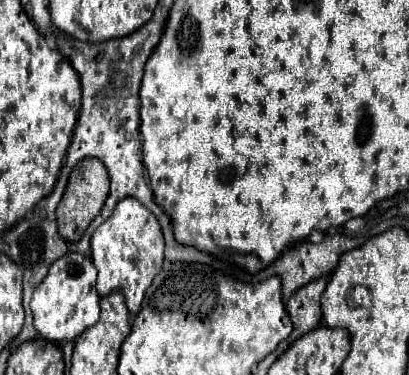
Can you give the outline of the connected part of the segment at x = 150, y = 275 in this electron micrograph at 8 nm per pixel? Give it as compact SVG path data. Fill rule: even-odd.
M123 198L91 236L91 260L99 270L97 292L107 296L111 290L121 290L129 312L135 316L147 288L163 266L163 248L165 242L157 218L137 198Z

